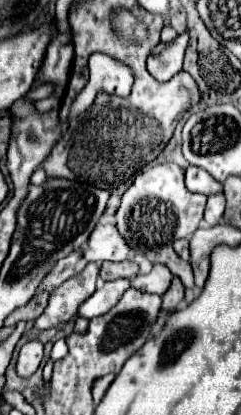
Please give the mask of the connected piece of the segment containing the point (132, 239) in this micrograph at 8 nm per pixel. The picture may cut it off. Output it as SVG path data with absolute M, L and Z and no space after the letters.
M163 163L141 171L121 199L117 211L117 229L135 251L143 253L151 263L167 265L185 287L193 287L191 265L175 253L173 241L191 237L195 233L203 219L207 197L191 193L183 183L183 173L185 171L175 163Z

